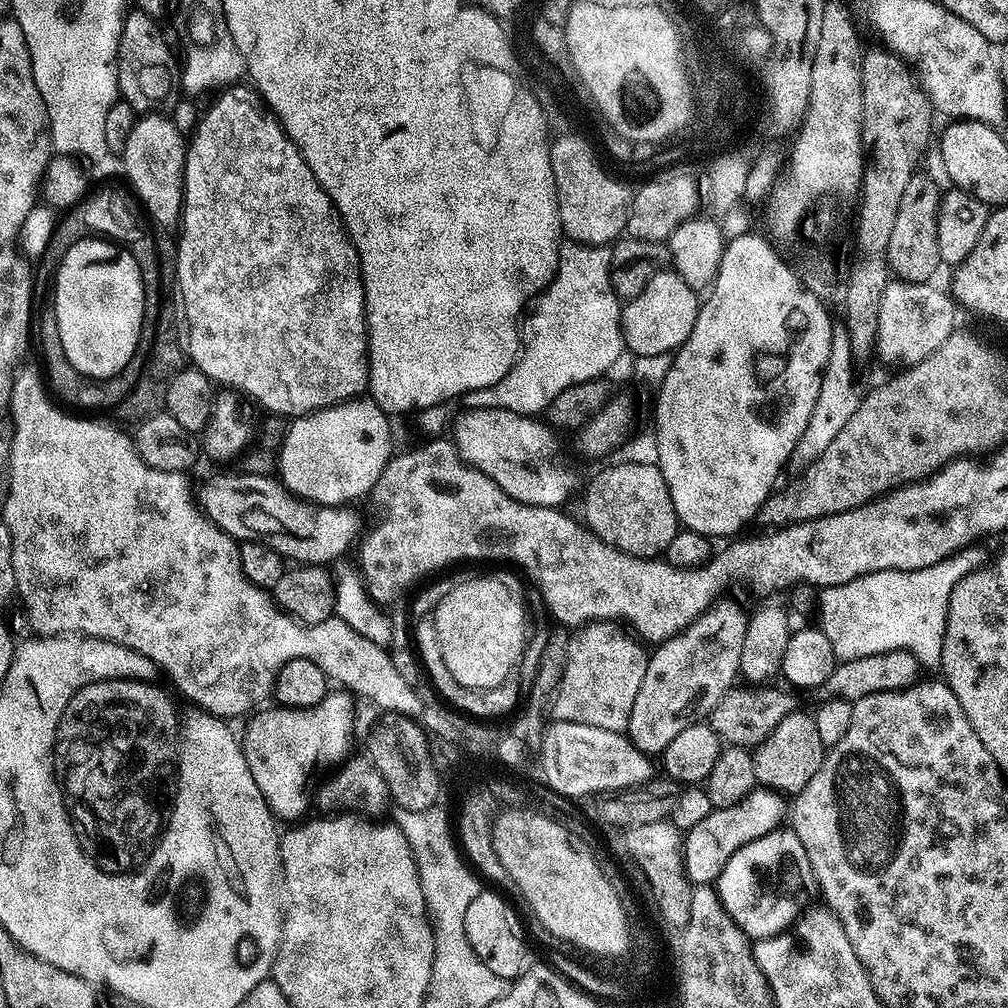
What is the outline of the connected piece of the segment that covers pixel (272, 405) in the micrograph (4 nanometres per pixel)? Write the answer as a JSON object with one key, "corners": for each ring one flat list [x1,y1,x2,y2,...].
{"corners":[[240,82,228,86,199,117,184,153,184,211,182,227,178,232,179,279,178,287,185,303,186,320,189,322,190,342,187,355,191,363,217,384,237,388,253,396,269,413,285,418,307,416,319,408,342,404,359,397,368,386,368,321,364,314,364,283,360,277,360,259,352,239,340,220,332,199,314,178,314,170,306,166,306,158,284,133,276,115,264,102,255,87]]}

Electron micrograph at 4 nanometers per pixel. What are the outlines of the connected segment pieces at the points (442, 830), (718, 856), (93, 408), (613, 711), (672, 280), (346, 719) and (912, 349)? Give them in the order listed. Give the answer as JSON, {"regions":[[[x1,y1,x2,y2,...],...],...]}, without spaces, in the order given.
{"regions":[[[440,806,424,808,420,812,397,811,394,823,402,830,406,842,412,851,416,863,416,870,420,885,424,910,428,914,428,921,432,923,432,937,434,938,434,966,430,970,430,986,424,995,424,1003,431,1003,437,999,455,999,458,988,466,990,466,982,470,986,472,978,493,976,474,954,474,946,470,946,470,938,466,938,466,910,474,898,482,890,482,880,479,875,466,863,461,849,458,847,457,837,454,835,454,824,448,820,448,812]],[[757,786,752,792,729,808,713,808,698,826,694,826,683,837,684,869,693,885,712,884,722,874,726,862,734,858,742,846,754,842,754,838,762,838,781,827,786,816,786,800,781,793,765,786]],[[151,270,151,272,145,271,143,277,144,317,142,318,142,330,138,338,138,346,132,352,130,362,126,362,126,366,122,366,122,370,116,376,107,376,104,380,93,380,91,376,83,376,83,374,66,358,66,350,62,350,62,342,59,336,49,334,49,336,41,338,40,348,44,351,44,364,48,367,48,376,46,372,46,384,50,389,51,395,55,397,61,405,69,404,69,406,64,406,72,410,79,410,84,414,100,414,96,412,104,412,107,408,116,410,138,382,139,376,144,370,144,364,147,362,152,343,155,340,156,323,159,320,162,299,162,292,159,285,159,273,154,270]],[[598,620,589,622,573,631,567,637,568,656,564,659,564,669,562,670,562,678,560,685,556,688,556,694,552,698,550,712,556,720,565,720,566,722,574,722,582,726,602,726,602,730,610,730,611,732,624,732,630,722,630,710,634,710,634,698,638,698,638,689,642,686,642,677,646,675,646,666,648,665,649,653,644,652,645,645,631,631,623,632,619,628,621,625,616,622,607,620]],[[675,270,656,272,644,284,644,289,625,303,620,310,620,330,624,335,624,347,633,357,656,354,672,354,690,338,694,322,700,313,698,294]],[[332,690,314,706,264,706,247,717,244,736,242,732,246,766,250,766,254,783,258,790,262,790,262,798,266,798,268,809,277,821,296,822,307,817,308,808,310,812,314,804,318,781,329,770,349,759,353,751,352,735,356,732,355,703,353,693]],[[890,282,886,286,886,294,882,294,882,306,878,306,878,332,874,349,882,363,911,366,922,362,934,350,938,350,938,346,942,346,952,332,957,331,958,305,945,289,943,292,934,285,932,282]]]}

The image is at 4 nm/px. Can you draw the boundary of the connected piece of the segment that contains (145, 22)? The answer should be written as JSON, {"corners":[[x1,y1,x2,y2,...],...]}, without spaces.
{"corners":[[132,10,123,17,122,25,122,38,118,54,114,58,114,67,118,70,120,96,137,114,175,108,182,96,181,69,178,67,177,53,166,46,163,27,158,23,157,17]]}

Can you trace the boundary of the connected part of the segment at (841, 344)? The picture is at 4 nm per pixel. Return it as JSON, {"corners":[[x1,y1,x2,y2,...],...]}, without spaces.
{"corners":[[842,322,833,323,830,358,826,362,822,374,822,390,818,394,818,402,814,402,814,414,810,414,810,422,792,452,791,467,794,466,797,470,812,467,812,463,824,453,826,446,830,446,830,442,834,442,835,436,842,431,842,426,846,426,846,422,850,422,854,410,858,410,862,396,861,393,856,393,852,364,854,365,854,357,848,337,848,327]]}

